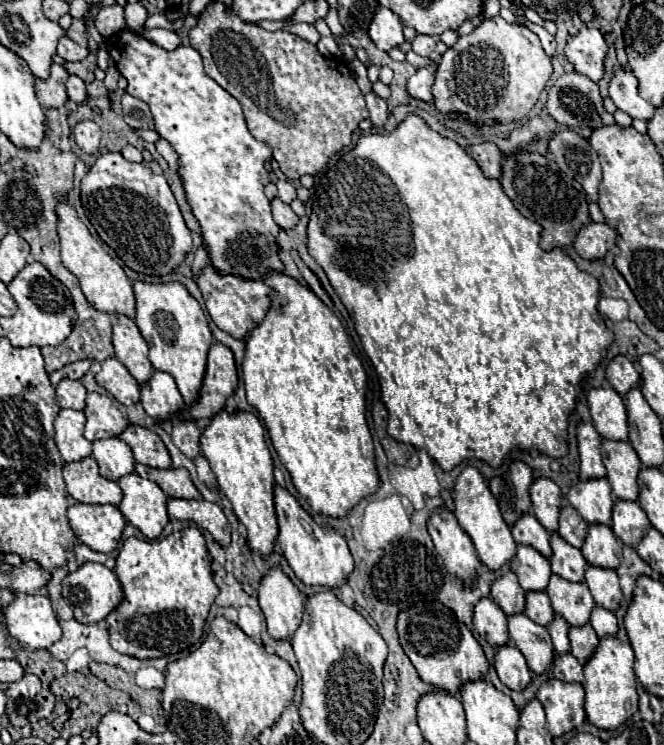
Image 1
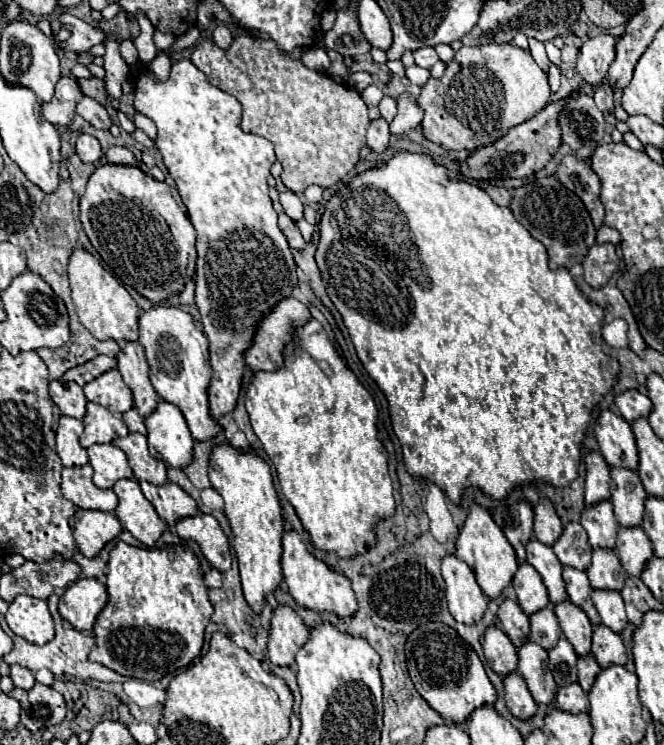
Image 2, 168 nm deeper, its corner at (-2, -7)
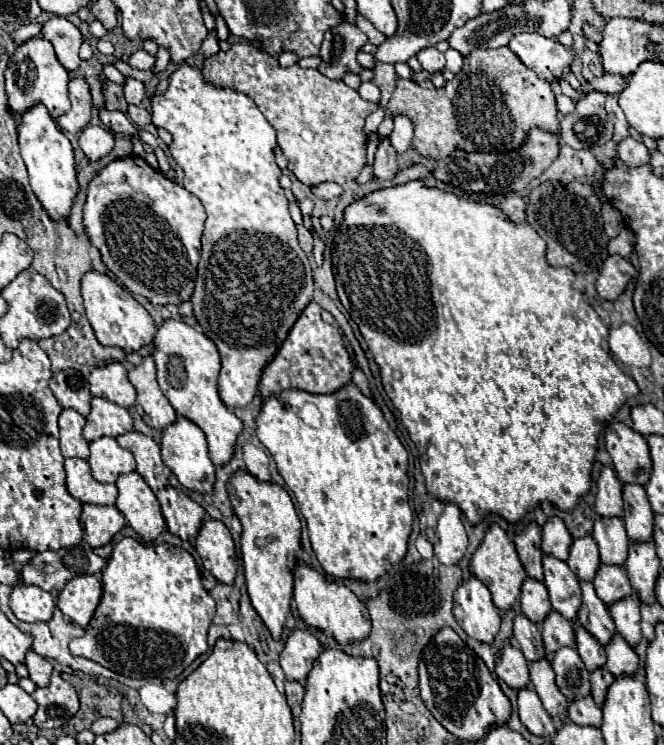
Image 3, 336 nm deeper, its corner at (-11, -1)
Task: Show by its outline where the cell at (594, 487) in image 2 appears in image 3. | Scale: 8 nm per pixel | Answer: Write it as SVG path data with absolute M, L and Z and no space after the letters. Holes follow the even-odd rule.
M605 465L597 479L597 499L595 511L601 517L621 517L623 515L623 499L621 499L623 483L619 481L615 469Z

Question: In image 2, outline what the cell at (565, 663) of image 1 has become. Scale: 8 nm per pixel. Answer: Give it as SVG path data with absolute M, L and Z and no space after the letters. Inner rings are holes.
M578 683L558 689L558 693L556 693L556 707L566 711L566 713L572 713L572 715L590 711L588 697L586 697L586 693L582 691L582 687Z

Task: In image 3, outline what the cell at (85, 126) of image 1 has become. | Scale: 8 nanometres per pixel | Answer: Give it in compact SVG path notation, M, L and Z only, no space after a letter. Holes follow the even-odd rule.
M87 125L79 135L79 147L91 161L105 157L113 149L113 145L115 145L113 133L103 127Z

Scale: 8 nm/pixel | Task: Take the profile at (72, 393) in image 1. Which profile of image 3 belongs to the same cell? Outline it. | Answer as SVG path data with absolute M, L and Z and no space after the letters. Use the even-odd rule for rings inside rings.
M77 369L59 371L51 377L49 387L51 387L53 395L57 397L57 401L61 403L61 407L75 409L81 415L89 413L89 401L93 399L93 395L89 391L89 381L87 381L85 373L81 373Z

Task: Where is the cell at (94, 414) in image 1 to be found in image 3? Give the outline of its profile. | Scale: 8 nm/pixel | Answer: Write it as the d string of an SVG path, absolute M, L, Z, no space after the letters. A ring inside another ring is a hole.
M93 397L91 413L87 415L87 425L83 429L83 437L91 443L103 435L117 437L133 429L133 417L127 409L103 399Z

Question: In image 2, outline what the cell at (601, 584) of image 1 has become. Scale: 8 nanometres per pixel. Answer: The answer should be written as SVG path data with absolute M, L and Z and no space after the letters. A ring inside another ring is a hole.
M592 591L592 601L602 617L602 623L614 633L622 633L622 629L628 625L622 595L618 591Z

